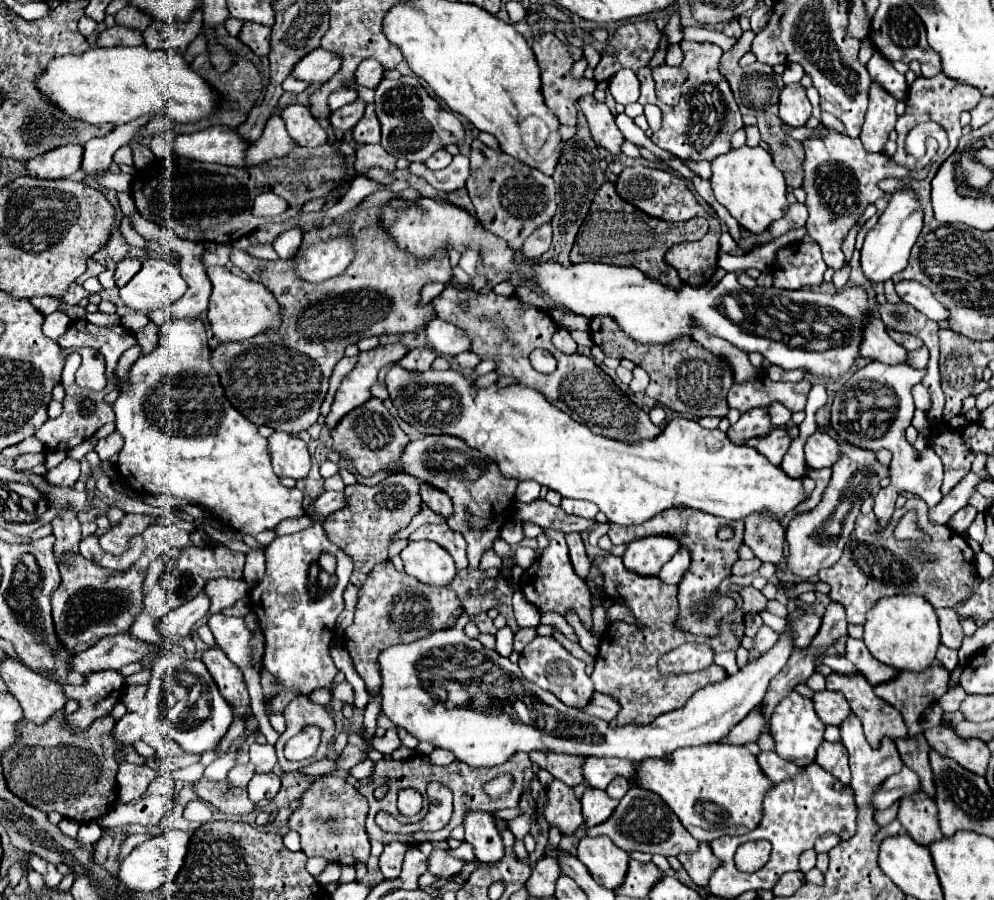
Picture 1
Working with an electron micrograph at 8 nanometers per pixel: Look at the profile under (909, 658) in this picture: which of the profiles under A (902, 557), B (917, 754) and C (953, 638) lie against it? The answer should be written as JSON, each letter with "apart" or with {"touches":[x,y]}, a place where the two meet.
{"A":{"touches":[896,594]},"B":"apart","C":{"touches":[938,625]}}

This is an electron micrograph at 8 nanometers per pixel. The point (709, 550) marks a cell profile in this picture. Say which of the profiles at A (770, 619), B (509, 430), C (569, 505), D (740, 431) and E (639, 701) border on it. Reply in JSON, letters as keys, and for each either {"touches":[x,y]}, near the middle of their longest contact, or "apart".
{"A":"apart","B":{"touches":[679,505]},"C":"apart","D":"apart","E":{"touches":[689,631]}}

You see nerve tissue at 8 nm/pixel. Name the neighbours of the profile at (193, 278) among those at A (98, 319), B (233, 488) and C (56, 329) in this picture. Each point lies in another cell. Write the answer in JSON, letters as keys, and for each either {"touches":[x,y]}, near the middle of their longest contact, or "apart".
{"A":"apart","B":{"touches":[182,317]},"C":"apart"}

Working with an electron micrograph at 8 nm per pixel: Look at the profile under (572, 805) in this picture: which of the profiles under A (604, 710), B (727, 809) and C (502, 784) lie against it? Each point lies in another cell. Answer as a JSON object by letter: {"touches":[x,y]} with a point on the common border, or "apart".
{"A":"apart","B":"apart","C":"apart"}

